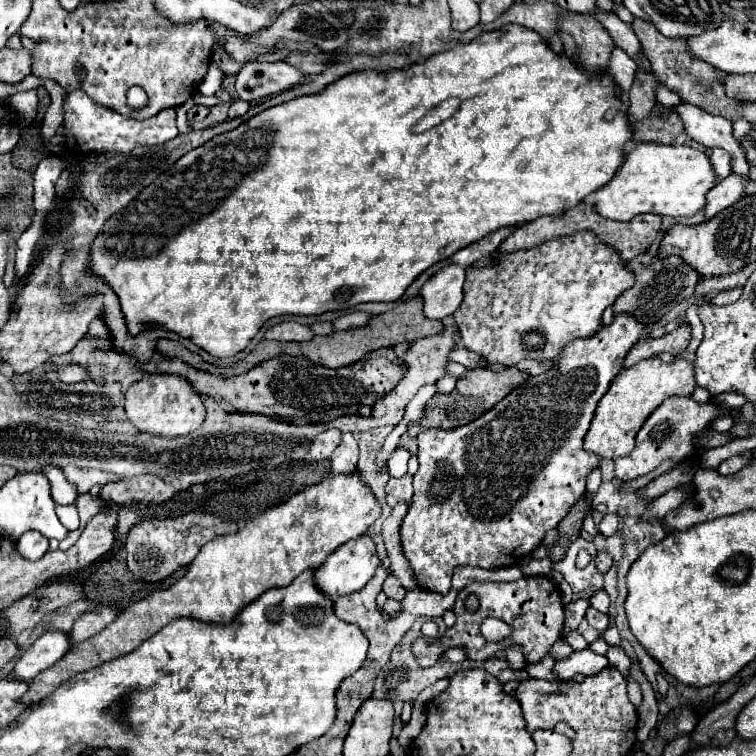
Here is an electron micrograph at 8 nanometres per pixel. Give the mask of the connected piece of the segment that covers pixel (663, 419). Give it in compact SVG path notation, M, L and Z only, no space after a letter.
M691 395L669 397L665 403L661 403L649 415L649 419L639 429L639 433L635 437L635 441L637 441L635 449L625 457L615 459L615 477L621 479L621 481L631 481L631 479L649 475L663 461L673 461L673 469L679 469L679 467L685 467L685 465L701 467L697 437L699 437L699 433L707 431L717 417L723 417L723 415L731 417L731 409L719 407L713 401L697 403Z

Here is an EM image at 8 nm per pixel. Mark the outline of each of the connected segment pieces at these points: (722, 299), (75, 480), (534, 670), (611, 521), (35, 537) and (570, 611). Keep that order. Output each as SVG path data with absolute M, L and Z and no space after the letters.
M735 287L735 289L729 289L729 291L723 291L723 293L715 295L709 303L711 305L729 305L729 303L735 303L739 299L739 295L741 295L741 289Z
M69 465L69 467L63 467L63 473L67 477L69 483L73 483L81 493L89 493L89 489L99 483L99 485L105 485L109 479L99 471L99 469L81 469L81 467L75 467L75 465Z
M547 655L547 657L543 657L539 663L535 663L535 665L529 665L527 667L527 671L529 671L529 675L531 677L535 677L537 679L537 675L539 675L539 679L547 679L547 681L561 681L555 673L553 673L553 665L555 665L555 661L553 661L553 657L551 655Z
M607 513L607 515L603 517L603 521L599 523L599 531L601 531L601 535L605 535L605 537L615 535L615 533L619 531L619 515Z
M27 531L17 539L17 549L25 559L39 559L45 555L45 551L49 549L49 541L45 535L37 533L37 531Z
M581 597L577 601L571 601L571 603L565 605L565 631L563 631L563 635L579 627L581 619L585 617L587 607L589 607L589 601L585 597Z

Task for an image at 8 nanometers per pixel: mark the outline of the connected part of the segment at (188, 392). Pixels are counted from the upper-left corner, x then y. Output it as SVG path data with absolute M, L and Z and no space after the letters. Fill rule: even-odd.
M153 373L133 383L125 395L125 411L129 421L143 433L155 433L163 437L177 437L193 433L205 421L205 405L195 387L179 375Z

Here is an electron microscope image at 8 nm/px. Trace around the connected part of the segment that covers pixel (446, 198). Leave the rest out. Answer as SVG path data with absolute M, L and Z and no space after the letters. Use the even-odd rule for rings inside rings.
M509 23L503 29L487 31L469 43L457 45L457 49L435 53L423 63L411 65L407 71L389 69L381 73L377 69L367 69L347 73L319 93L301 95L287 103L269 107L243 121L237 129L221 133L199 149L189 151L171 169L161 173L157 181L145 187L121 213L105 223L93 243L91 267L119 295L131 335L137 335L139 327L145 323L157 323L167 331L191 339L197 347L215 357L231 357L243 351L257 335L259 327L275 315L319 315L369 301L397 301L419 273L487 233L507 225L521 225L543 215L561 215L563 209L573 207L613 179L625 161L625 145L629 141L633 141L629 105L621 99L609 71L589 77L569 55L555 53L537 31ZM449 97L461 99L455 115L429 131L415 133L415 125Z

